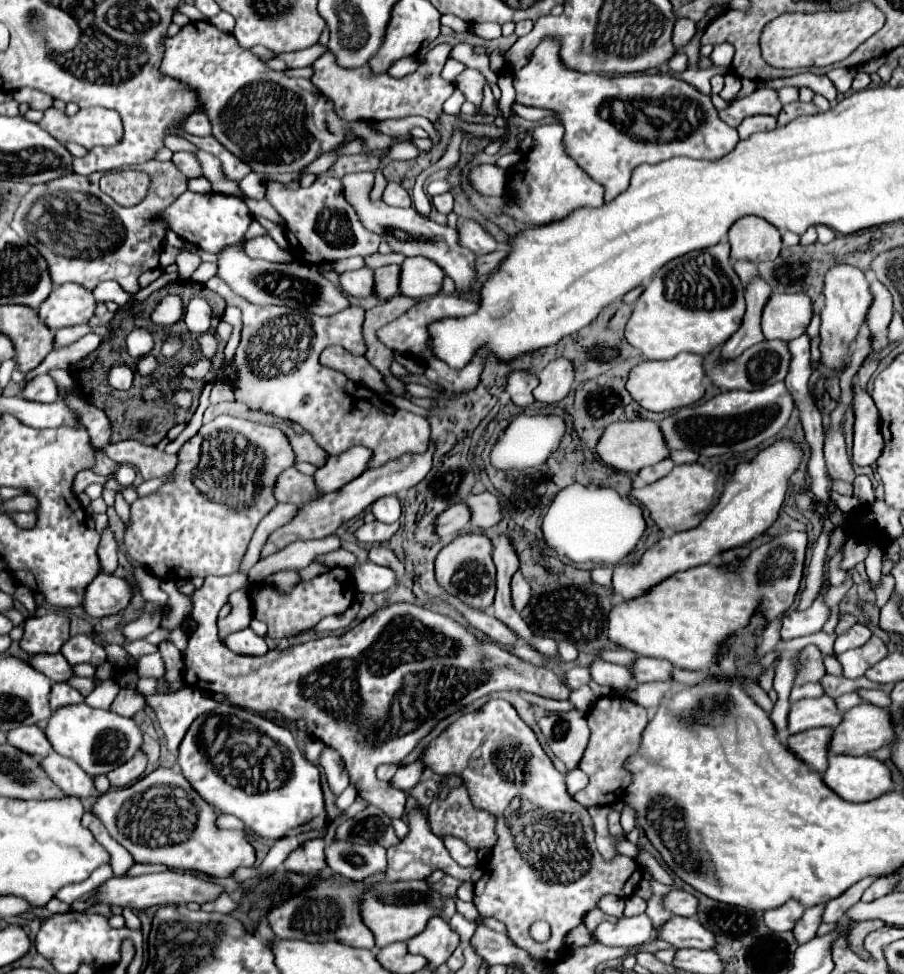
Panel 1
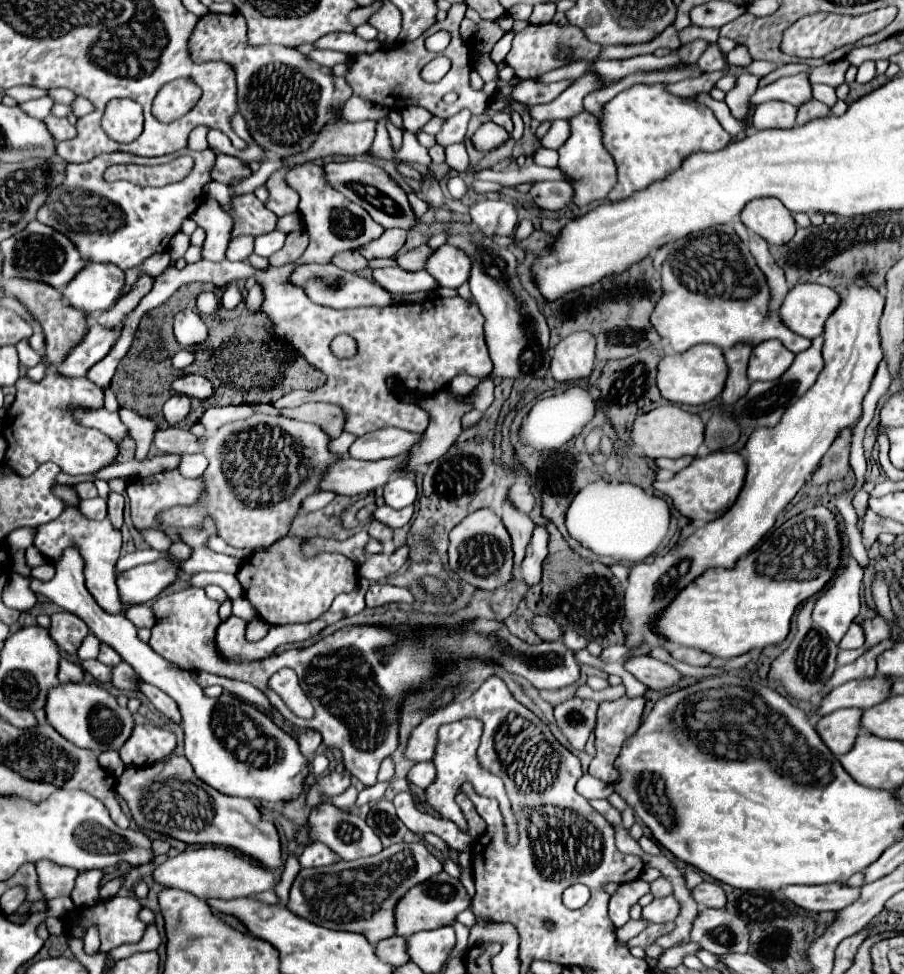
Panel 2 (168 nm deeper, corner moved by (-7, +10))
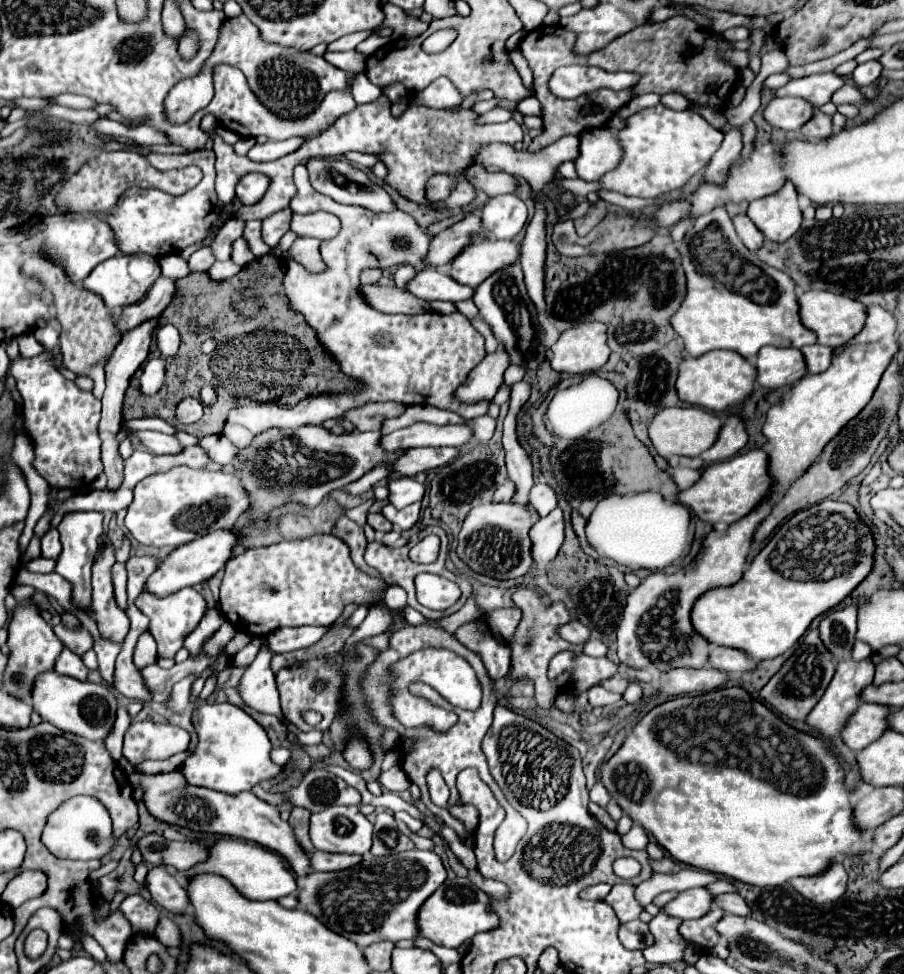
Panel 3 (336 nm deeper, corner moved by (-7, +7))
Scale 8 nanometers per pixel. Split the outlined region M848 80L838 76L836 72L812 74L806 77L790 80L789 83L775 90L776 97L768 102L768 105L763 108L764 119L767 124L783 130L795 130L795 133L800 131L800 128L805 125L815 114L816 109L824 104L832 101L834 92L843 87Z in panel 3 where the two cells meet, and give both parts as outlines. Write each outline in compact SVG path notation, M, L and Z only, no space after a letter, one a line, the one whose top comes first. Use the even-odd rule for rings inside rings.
M836 72L812 74L790 80L775 90L776 97L799 97L809 100L815 109L832 101L834 92L843 87L848 80Z
M775 97L768 102L763 111L766 123L775 130L783 128L783 130L795 130L795 133L798 133L800 128L811 120L816 109L815 105L804 98Z

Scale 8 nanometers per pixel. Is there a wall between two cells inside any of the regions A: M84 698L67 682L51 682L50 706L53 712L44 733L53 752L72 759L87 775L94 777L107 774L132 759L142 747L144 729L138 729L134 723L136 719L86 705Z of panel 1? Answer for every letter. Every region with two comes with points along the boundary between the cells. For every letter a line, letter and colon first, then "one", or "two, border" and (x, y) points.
A: two, border (83, 702), (65, 704), (53, 710)

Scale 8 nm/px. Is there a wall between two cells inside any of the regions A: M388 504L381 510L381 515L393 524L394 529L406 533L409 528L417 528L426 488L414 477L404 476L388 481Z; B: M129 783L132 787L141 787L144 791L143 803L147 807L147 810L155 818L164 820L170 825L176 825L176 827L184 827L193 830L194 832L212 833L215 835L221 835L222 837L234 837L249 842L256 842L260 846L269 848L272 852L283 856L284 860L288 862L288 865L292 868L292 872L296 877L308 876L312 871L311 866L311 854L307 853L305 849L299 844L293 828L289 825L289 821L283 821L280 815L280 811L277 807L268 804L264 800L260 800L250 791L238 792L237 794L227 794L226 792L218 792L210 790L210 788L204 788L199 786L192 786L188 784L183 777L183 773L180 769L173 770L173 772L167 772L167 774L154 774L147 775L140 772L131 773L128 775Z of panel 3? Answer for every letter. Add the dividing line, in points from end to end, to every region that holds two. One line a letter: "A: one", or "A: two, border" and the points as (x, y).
A: two, border (420, 501), (415, 501), (400, 508), (389, 503)
B: one

